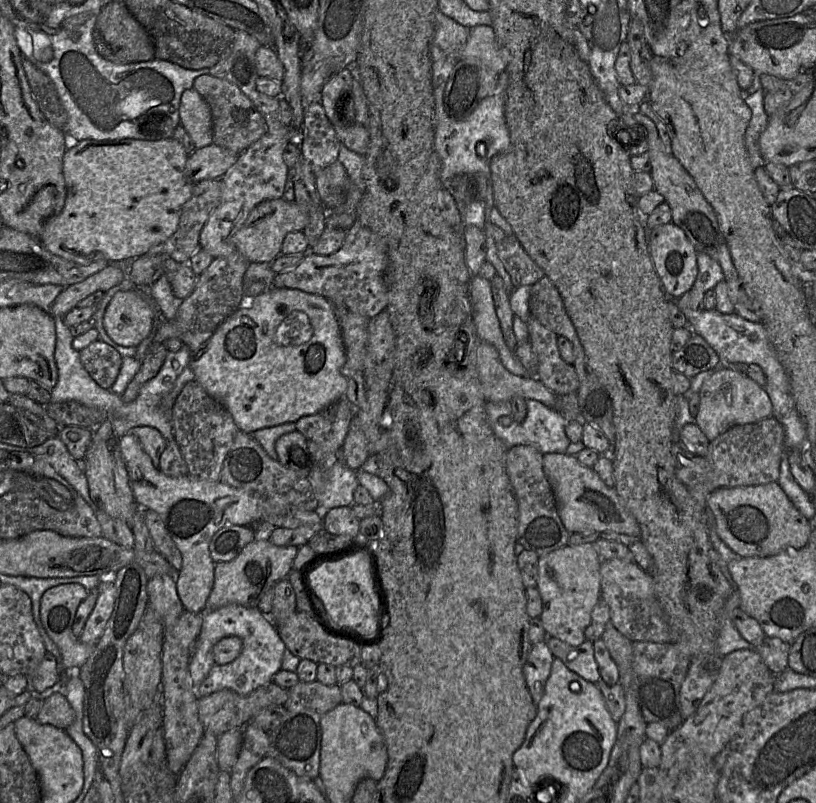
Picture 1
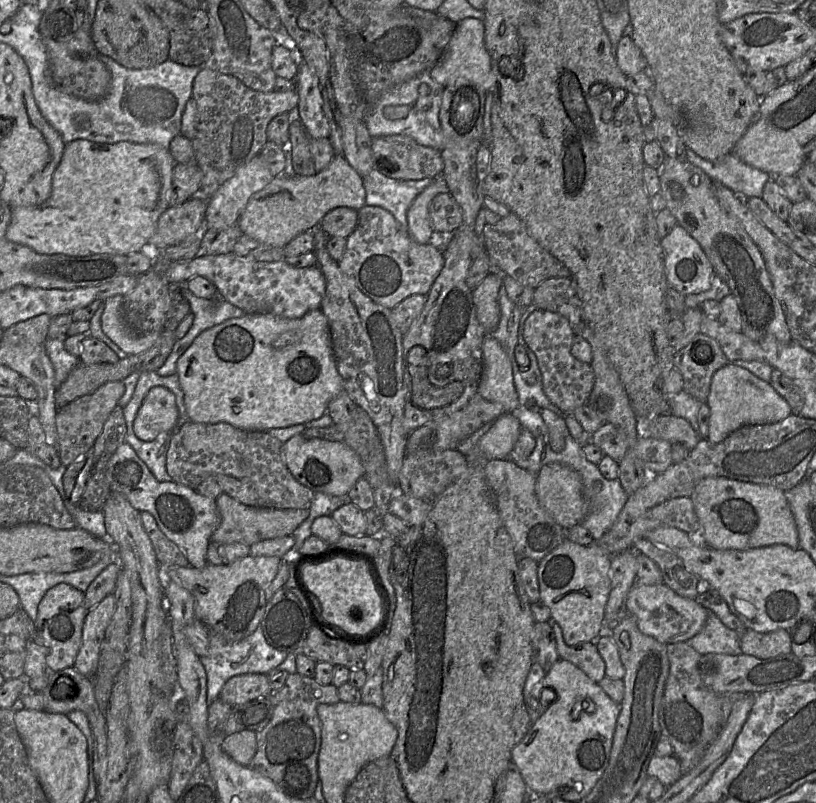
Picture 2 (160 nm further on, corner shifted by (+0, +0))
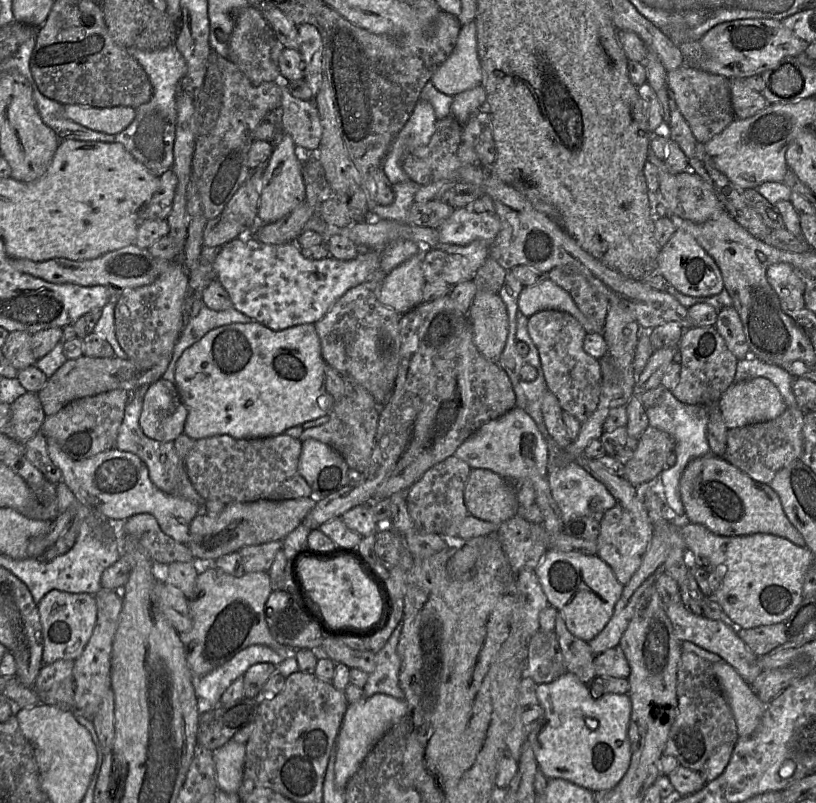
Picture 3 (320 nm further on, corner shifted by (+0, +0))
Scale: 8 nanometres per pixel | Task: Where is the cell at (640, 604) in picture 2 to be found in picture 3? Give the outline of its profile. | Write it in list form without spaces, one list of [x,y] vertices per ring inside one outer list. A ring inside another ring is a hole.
[[[683,603],[665,605],[665,612],[679,641],[690,641],[705,650],[718,654],[723,661],[734,667],[748,684],[754,682],[764,671],[760,657],[748,648],[726,621],[698,616],[690,612]]]

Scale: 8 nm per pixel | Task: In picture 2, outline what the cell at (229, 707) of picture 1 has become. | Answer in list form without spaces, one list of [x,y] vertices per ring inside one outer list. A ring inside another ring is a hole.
[[[247,673],[232,677],[223,686],[219,698],[232,707],[273,692],[268,674]]]

